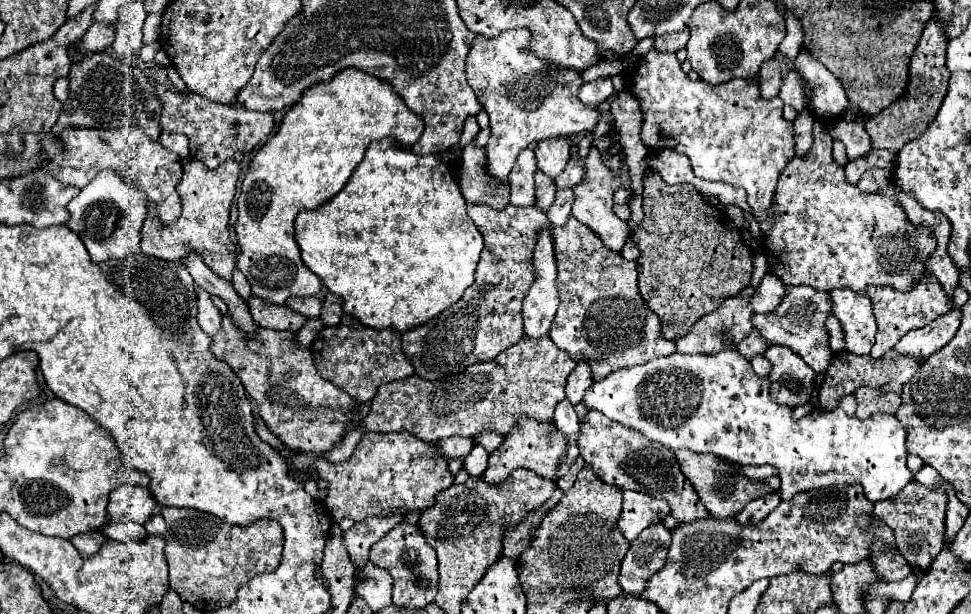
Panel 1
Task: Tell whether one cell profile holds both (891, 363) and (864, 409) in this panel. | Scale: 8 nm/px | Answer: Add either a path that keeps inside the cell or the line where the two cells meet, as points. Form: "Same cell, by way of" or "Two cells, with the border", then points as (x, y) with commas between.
Two cells, with the border (852, 394), (854, 393), (854, 390), (857, 390), (858, 388), (868, 387), (879, 389), (879, 391), (882, 392), (896, 393), (901, 395)

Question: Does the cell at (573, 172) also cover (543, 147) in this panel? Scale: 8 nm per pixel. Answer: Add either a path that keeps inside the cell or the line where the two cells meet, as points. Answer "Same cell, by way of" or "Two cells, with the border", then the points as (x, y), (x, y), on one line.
Two cells, with the border (555, 179), (558, 177), (558, 174), (560, 174), (560, 172), (564, 170), (566, 164), (568, 163), (568, 160), (571, 158), (570, 154), (572, 142)

